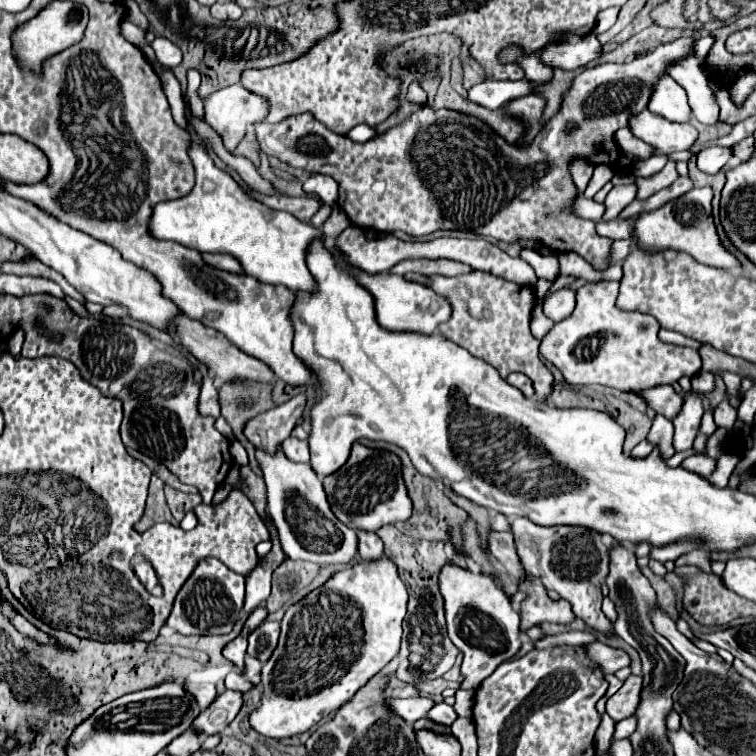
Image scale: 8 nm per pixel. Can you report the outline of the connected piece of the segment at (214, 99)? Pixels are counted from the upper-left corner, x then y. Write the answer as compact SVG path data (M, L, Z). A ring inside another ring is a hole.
M234 84L224 90L214 92L208 100L204 100L204 110L206 110L206 122L222 136L226 150L234 152L236 146L240 144L240 140L246 136L248 126L266 120L268 110L270 110L270 102L264 96L248 92L242 84Z

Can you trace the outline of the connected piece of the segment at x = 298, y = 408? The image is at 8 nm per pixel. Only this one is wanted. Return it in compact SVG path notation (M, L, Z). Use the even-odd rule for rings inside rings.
M296 394L286 404L250 420L246 424L244 434L256 448L274 448L274 444L280 444L286 440L286 436L290 436L292 428L296 426L304 412L304 406L306 396Z

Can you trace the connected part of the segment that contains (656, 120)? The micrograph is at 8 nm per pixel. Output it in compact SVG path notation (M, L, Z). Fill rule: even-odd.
M650 110L630 116L630 130L636 138L644 140L662 154L688 150L698 138L698 132L692 124L670 122L658 114L652 114Z

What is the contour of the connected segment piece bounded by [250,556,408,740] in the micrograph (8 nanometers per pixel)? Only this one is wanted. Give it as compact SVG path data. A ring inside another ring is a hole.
M382 556L378 560L362 560L334 572L328 582L292 604L282 618L280 642L262 668L262 702L250 714L250 726L266 738L284 740L308 732L322 718L346 704L358 688L362 688L398 654L406 602L408 592L406 584L398 576L398 566L392 558Z

